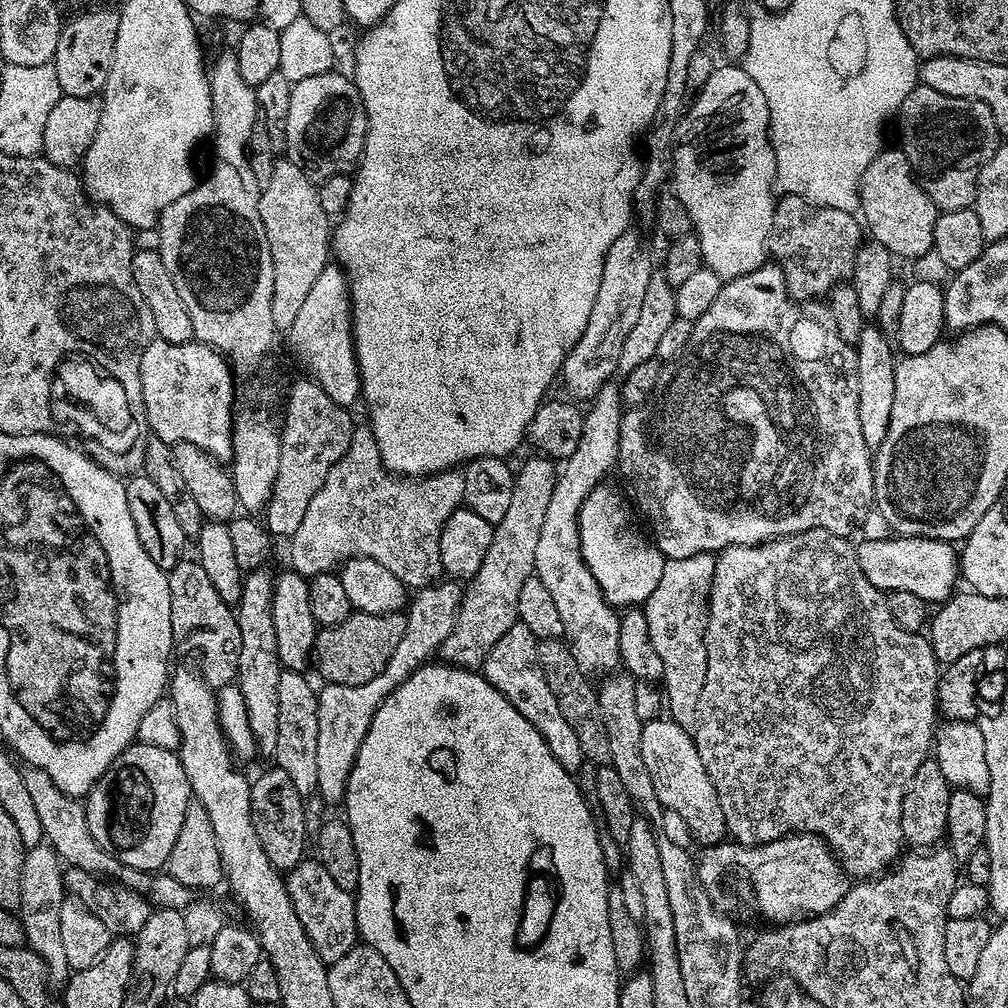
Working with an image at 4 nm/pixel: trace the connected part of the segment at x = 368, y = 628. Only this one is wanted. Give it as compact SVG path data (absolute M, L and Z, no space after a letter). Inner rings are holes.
M354 610L346 618L346 622L338 622L338 626L320 628L310 656L314 664L316 660L321 681L342 686L358 686L362 682L370 682L370 678L378 678L378 674L386 670L398 642L402 642L407 621L407 615L403 611L366 614Z

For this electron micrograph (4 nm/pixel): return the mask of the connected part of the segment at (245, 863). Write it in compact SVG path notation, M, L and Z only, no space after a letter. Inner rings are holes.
M189 666L171 673L170 699L178 718L178 755L182 770L186 770L195 803L210 814L210 826L214 826L214 836L218 838L227 887L232 887L233 894L244 904L249 918L254 922L252 924L259 936L261 951L265 959L273 964L278 976L279 996L326 992L329 988L327 965L314 950L290 902L288 885L281 869L274 867L270 858L266 858L266 850L262 850L262 842L258 842L250 814L252 785L249 777L244 777L236 769L238 760L220 729L217 693L200 679L195 667Z

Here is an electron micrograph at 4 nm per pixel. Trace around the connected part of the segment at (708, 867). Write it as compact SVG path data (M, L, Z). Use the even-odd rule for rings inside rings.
M797 832L769 844L709 844L703 851L701 856L695 857L700 885L704 887L706 894L710 894L714 906L729 918L735 917L737 912L740 916L761 916L764 920L773 920L770 922L779 926L809 916L821 916L823 912L838 906L850 887L850 877L840 867L840 861L832 853L832 849L823 838L815 836L813 832Z

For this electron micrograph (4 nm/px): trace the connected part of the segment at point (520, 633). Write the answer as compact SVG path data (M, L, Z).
M516 623L494 642L494 650L486 654L482 674L502 695L542 734L546 746L550 746L550 754L558 758L562 770L576 774L580 767L584 765L585 758L582 754L582 746L578 746L578 738L571 728L570 722L562 718L562 710L558 707L558 701L554 698L554 693L550 691L550 686L546 686L546 674L542 674L542 666L538 666L538 654L536 653L537 638L525 624Z

